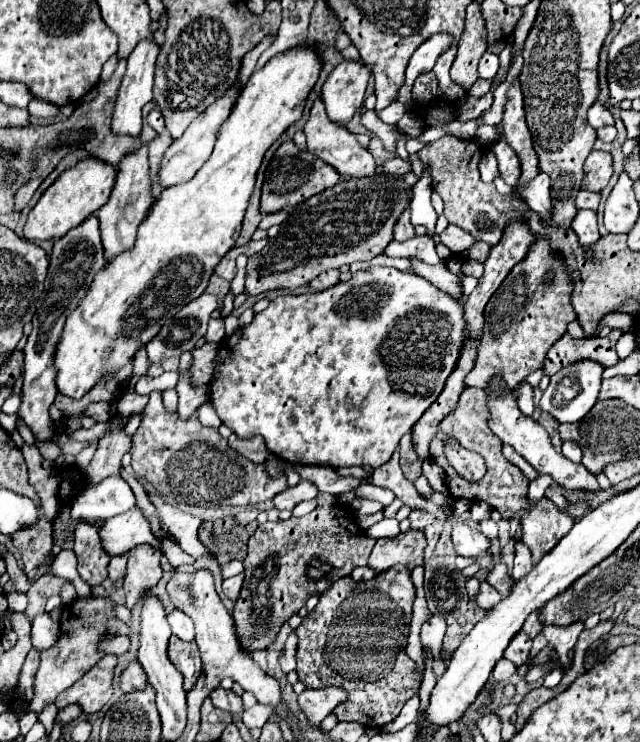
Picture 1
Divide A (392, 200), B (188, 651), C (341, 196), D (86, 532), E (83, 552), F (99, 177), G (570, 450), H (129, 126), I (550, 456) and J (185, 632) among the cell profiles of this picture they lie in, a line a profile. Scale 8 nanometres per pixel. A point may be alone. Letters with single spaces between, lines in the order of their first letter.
A C
B
D E
F
G
H
I
J

